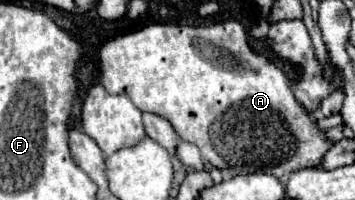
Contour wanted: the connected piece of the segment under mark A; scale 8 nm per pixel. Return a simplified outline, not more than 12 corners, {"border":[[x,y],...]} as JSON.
{"border":[[234,19],[100,47],[99,83],[240,175],[330,149]]}

